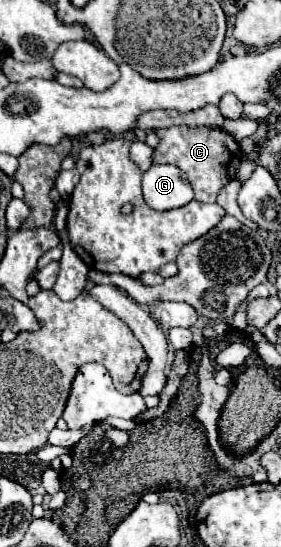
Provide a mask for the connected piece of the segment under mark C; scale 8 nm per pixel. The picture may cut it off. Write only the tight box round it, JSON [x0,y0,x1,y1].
[152,125,242,203]

